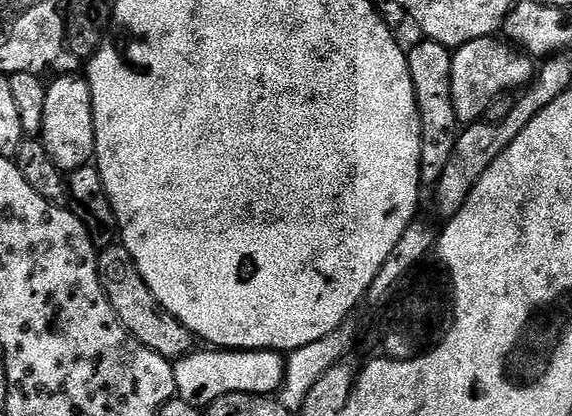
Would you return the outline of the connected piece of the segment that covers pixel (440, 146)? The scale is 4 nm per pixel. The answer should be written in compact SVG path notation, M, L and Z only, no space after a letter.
M424 38L415 48L407 51L409 73L413 77L413 89L419 106L419 132L421 133L421 165L419 177L424 184L434 185L445 173L445 165L457 145L461 124L457 109L453 109L453 61L452 48Z

